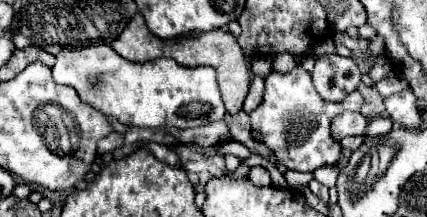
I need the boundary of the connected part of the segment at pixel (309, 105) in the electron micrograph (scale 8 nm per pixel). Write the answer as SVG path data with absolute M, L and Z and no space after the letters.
M302 66L292 68L290 72L272 72L266 78L266 88L262 102L256 110L250 112L252 130L260 134L260 140L276 154L276 158L290 170L298 172L314 172L322 166L340 166L342 162L342 146L338 140L332 140L330 134L330 122L334 116L346 110L360 110L362 108L362 96L360 92L352 92L350 98L344 98L340 102L324 100L314 84L310 72L306 72Z

